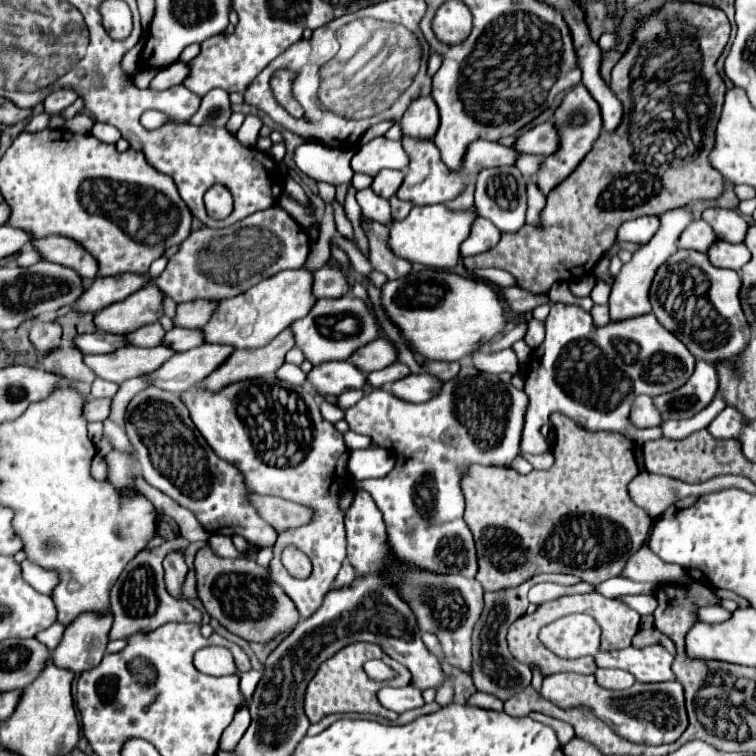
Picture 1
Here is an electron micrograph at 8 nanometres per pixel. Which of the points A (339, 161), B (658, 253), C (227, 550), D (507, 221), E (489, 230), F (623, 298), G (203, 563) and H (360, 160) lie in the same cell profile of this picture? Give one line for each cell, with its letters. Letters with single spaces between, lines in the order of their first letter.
A
B F
C
D
E
G
H

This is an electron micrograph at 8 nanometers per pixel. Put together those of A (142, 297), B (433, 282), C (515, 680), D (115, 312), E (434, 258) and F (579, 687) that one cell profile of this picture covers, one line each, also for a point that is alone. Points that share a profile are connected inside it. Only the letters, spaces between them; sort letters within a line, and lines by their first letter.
A D
B
C
E
F

